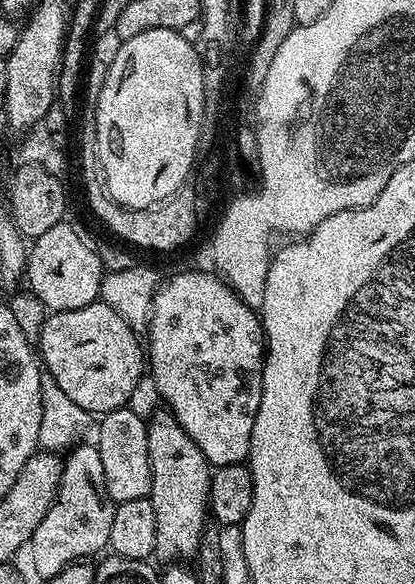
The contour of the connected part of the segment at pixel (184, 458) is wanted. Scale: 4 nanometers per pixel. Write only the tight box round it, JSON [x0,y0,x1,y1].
[147,406,211,562]

